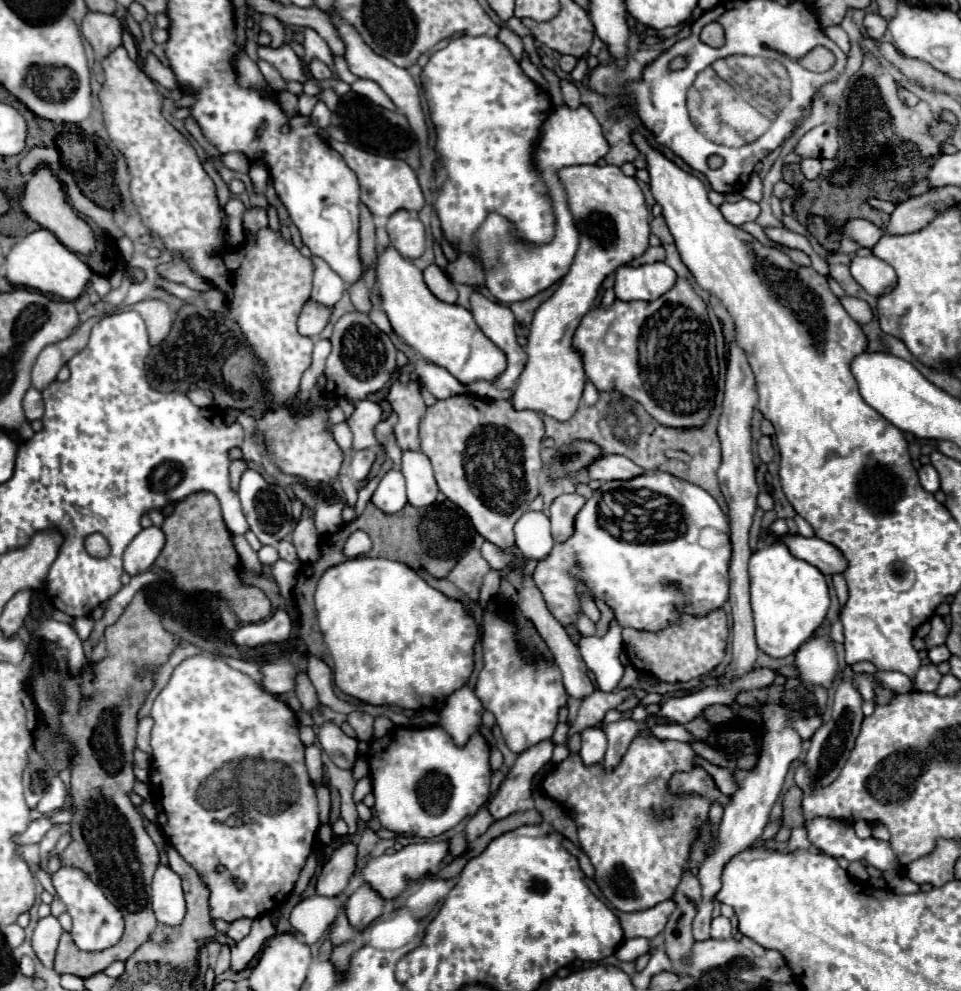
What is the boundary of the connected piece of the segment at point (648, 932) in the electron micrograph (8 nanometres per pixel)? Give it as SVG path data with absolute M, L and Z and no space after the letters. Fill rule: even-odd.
M604 900L612 912L618 916L622 930L624 930L624 938L656 938L662 928L666 926L666 920L670 916L670 912L674 910L674 902L672 900L664 900L660 904L656 904L650 910L642 910L642 912L632 912L632 914L622 914L618 912L608 900Z

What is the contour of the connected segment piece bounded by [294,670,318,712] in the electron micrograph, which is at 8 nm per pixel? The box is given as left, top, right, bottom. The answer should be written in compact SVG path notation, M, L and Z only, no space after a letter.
M298 672L296 674L296 686L294 686L294 694L296 694L296 698L300 700L300 704L302 704L302 708L304 710L312 710L312 708L316 708L318 706L318 700L316 700L316 696L314 696L314 686L310 684L310 680L308 680L308 676L306 676L306 672Z

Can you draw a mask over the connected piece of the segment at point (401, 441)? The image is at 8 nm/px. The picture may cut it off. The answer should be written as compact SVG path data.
M392 382L386 400L390 402L392 410L398 416L398 422L394 426L394 438L396 444L406 450L420 450L420 422L426 414L426 404L420 394L420 384L410 382Z

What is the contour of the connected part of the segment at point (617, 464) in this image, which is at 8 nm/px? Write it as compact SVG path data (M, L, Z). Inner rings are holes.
M602 454L586 470L594 480L630 480L644 472L632 460L618 454Z

